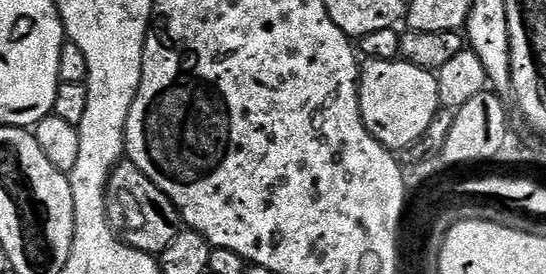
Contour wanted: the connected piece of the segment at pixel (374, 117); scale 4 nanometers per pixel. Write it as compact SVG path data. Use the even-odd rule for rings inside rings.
M401 58L395 60L366 59L360 65L360 69L361 82L357 85L357 89L359 90L359 106L367 130L371 130L371 134L384 148L390 150L410 148L425 133L427 126L431 126L431 122L437 117L442 107L436 75L414 64L406 64Z

